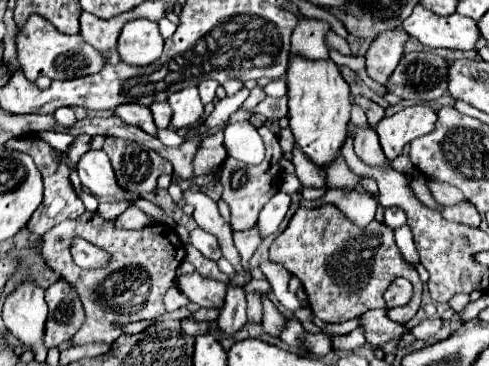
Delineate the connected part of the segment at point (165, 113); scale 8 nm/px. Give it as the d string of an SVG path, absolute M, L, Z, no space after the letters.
M154 102L150 106L152 110L152 116L154 116L154 122L158 128L168 128L170 124L170 118L172 118L172 110L168 106L168 102Z

